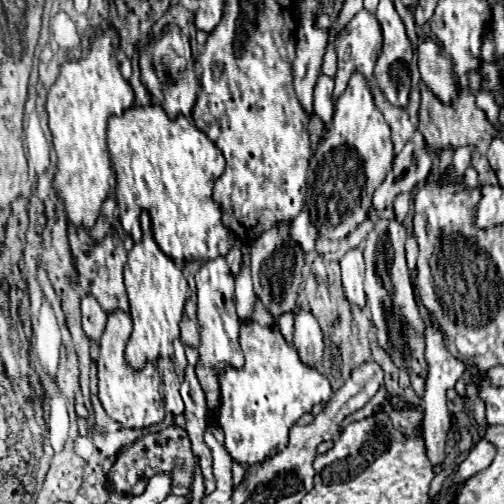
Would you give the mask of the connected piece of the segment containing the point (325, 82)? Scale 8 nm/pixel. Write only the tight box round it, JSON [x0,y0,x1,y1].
[314,75,334,127]

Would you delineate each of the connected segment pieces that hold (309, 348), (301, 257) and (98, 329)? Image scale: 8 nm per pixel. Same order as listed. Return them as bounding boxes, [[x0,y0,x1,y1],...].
[[294,309,324,367],[252,221,306,317],[82,295,108,343]]

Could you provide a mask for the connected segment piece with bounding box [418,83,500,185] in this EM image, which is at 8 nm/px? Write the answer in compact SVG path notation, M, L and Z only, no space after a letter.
M462 83L460 95L454 103L444 105L440 103L440 99L436 99L436 95L432 95L430 91L422 91L422 105L420 105L420 123L418 123L418 131L424 135L428 147L432 147L434 151L442 151L446 147L458 149L462 146L474 146L474 153L472 153L472 161L470 165L478 171L478 179L480 185L494 185L494 171L488 163L486 151L490 145L490 141L494 137L498 137L498 129L488 121L486 113L482 109L478 109L474 105L474 93L470 93L470 89Z

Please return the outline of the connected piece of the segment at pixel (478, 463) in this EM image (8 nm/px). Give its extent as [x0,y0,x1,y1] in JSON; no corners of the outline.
[452,439,496,485]

